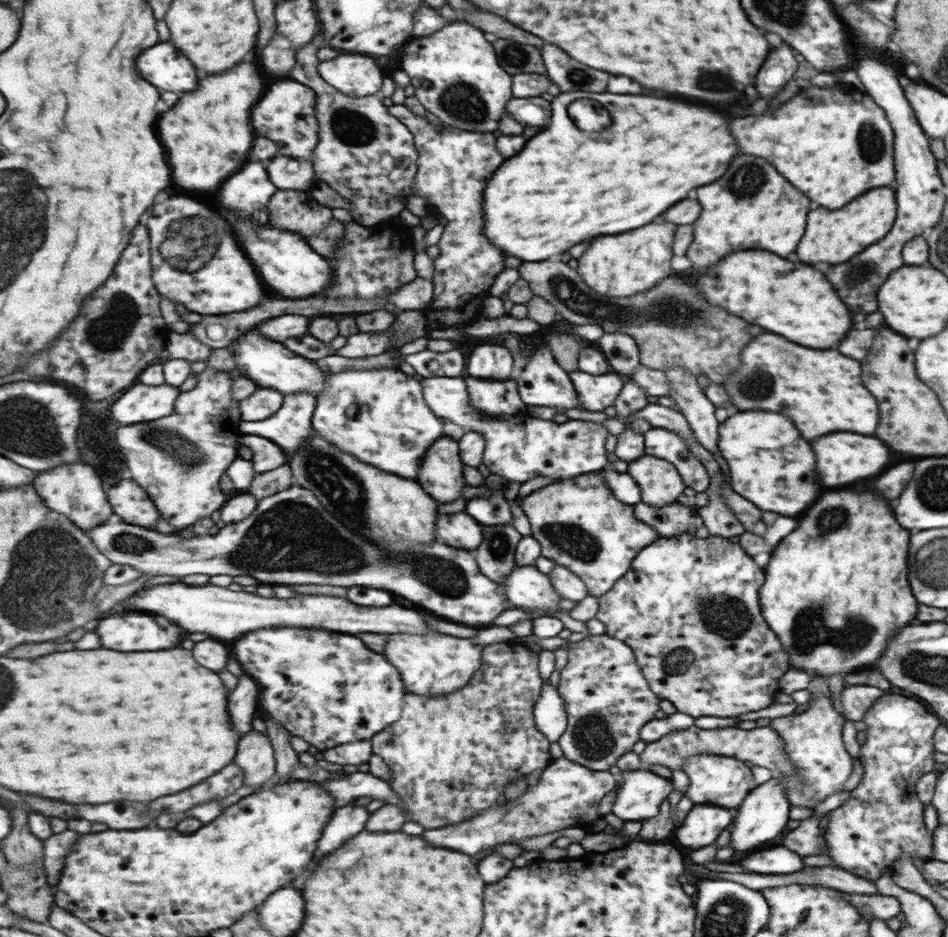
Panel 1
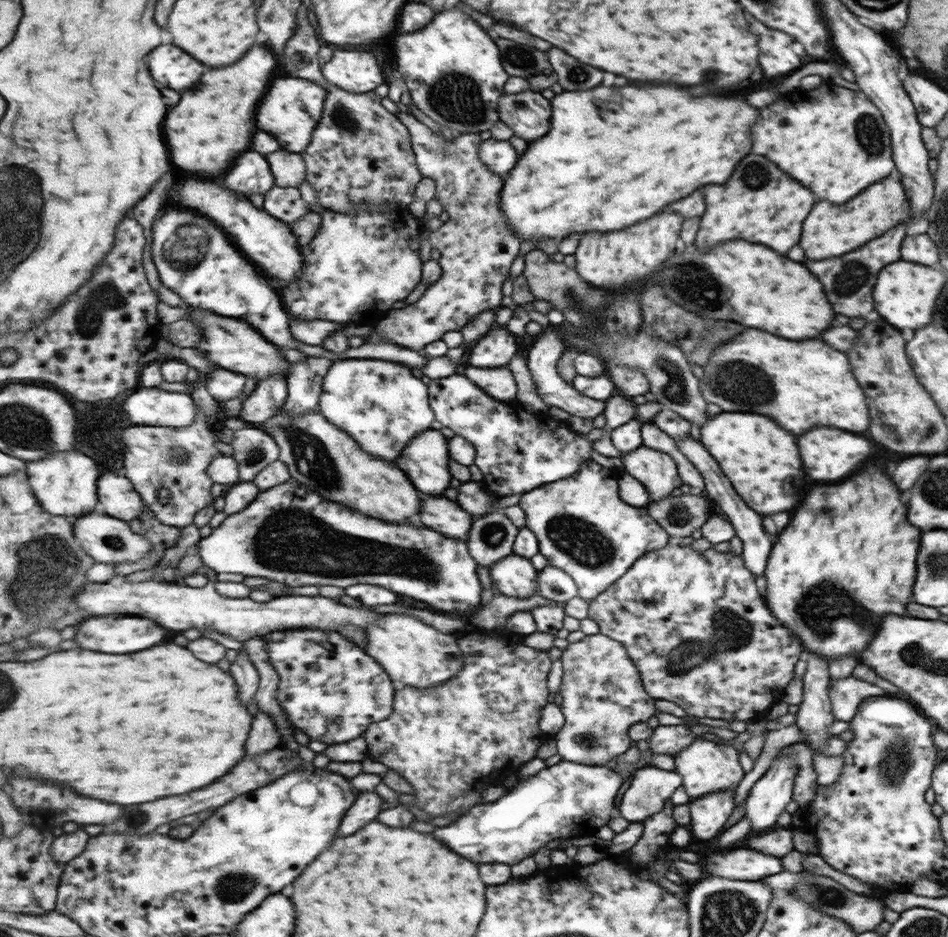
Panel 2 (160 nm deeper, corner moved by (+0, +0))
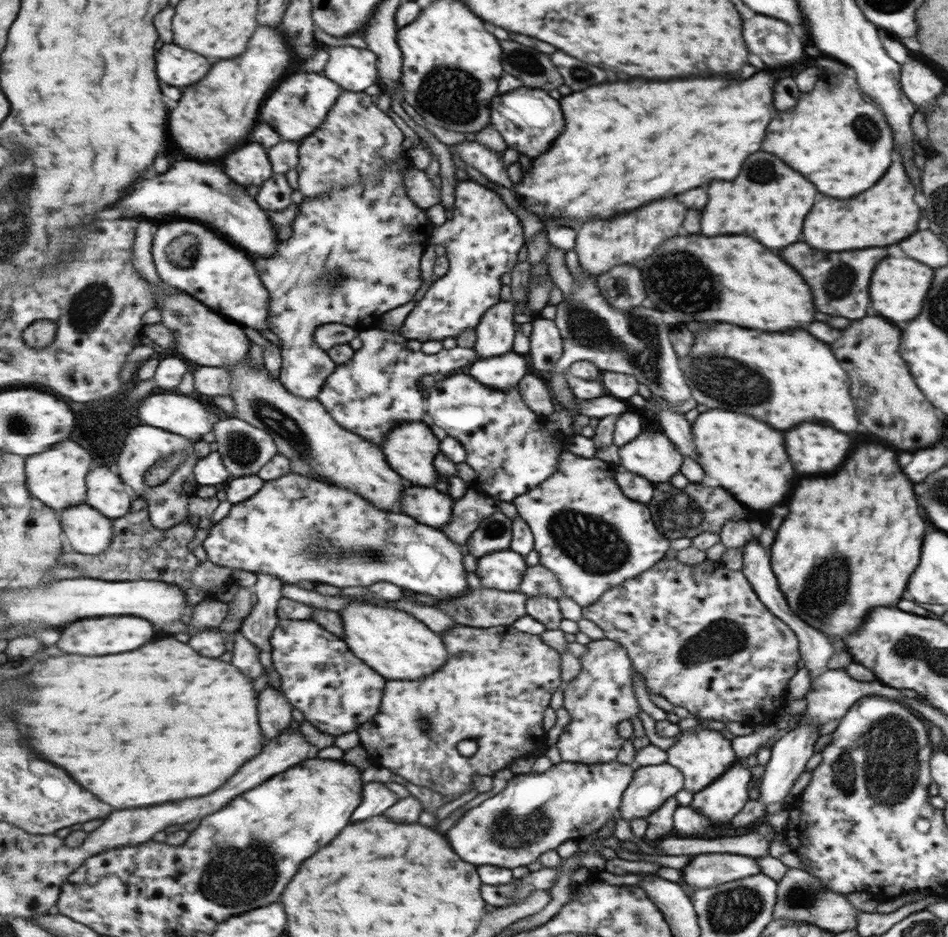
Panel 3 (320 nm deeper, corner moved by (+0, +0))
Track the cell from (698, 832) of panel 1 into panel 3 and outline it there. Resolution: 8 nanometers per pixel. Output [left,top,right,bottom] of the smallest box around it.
[690,761,749,825]

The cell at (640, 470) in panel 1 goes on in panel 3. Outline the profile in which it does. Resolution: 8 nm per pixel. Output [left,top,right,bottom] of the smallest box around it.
[617,427,681,484]

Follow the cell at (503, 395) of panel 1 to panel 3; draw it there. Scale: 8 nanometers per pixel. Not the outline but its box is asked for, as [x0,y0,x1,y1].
[471,353,533,389]

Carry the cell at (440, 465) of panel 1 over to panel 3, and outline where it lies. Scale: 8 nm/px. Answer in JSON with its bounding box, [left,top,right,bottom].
[382,421,441,487]

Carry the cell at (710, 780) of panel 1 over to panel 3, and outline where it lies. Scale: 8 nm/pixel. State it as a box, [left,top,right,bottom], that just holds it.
[664,722,735,794]

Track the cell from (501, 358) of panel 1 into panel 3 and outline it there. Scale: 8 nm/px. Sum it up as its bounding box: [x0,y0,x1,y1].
[477,298,516,358]

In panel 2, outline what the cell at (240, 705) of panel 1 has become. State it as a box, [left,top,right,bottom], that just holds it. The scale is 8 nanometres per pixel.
[209,628,259,702]

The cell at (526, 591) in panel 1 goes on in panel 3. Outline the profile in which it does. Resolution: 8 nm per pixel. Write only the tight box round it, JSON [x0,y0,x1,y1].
[475,548,527,592]

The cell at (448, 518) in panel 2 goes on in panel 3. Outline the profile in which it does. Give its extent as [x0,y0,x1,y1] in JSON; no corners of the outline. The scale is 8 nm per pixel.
[399,487,455,529]

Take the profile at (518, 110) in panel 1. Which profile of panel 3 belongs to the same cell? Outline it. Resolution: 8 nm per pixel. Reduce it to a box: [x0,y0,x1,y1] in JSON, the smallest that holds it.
[491,88,565,158]

